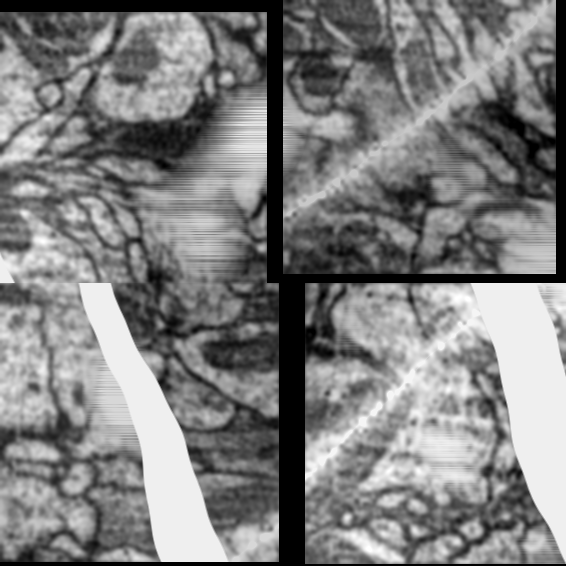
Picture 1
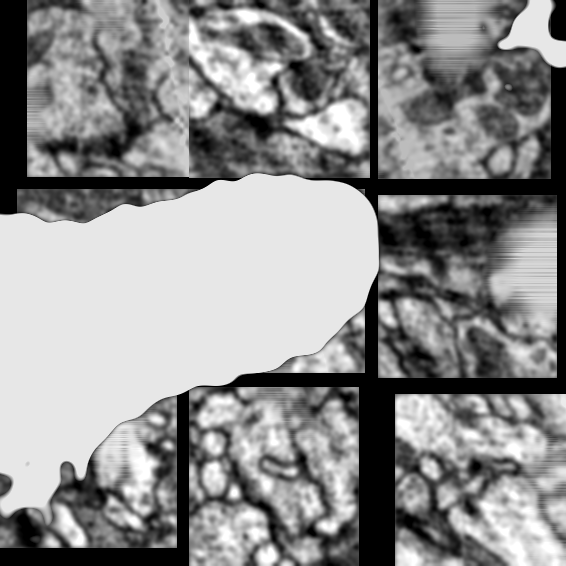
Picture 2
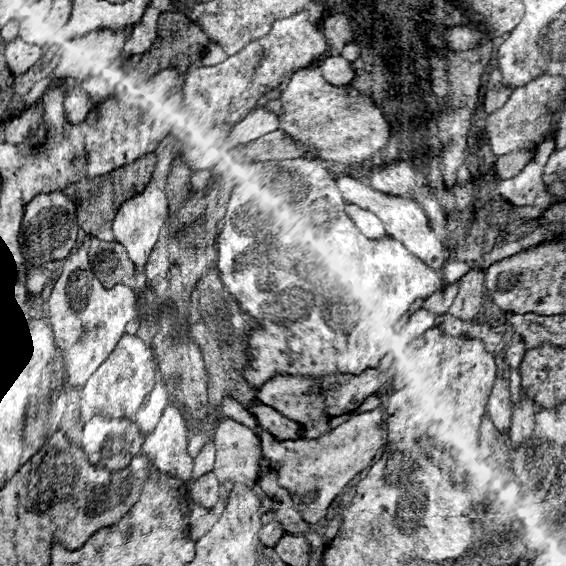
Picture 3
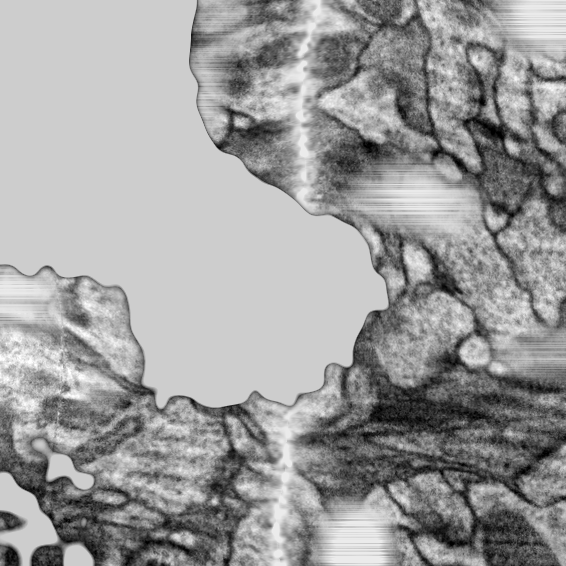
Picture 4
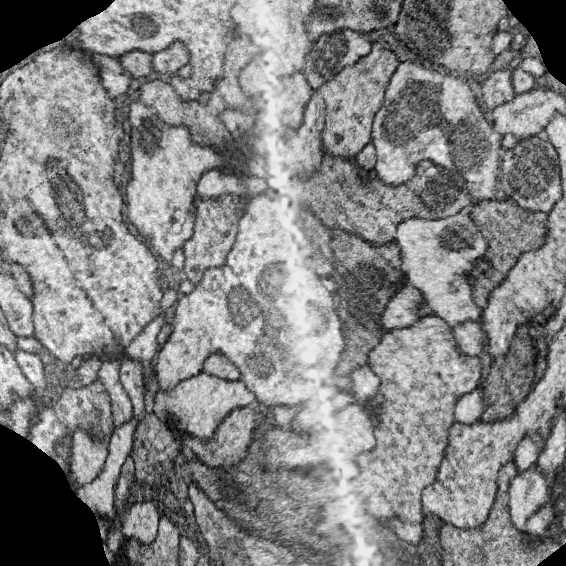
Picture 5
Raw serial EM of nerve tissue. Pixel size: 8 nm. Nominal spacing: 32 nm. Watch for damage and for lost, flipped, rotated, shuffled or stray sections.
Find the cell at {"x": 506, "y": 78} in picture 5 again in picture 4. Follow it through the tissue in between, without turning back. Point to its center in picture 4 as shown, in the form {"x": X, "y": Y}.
{"x": 278, "y": 4}

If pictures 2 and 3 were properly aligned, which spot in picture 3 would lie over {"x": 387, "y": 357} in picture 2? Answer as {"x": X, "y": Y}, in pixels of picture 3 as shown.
{"x": 557, "y": 166}

